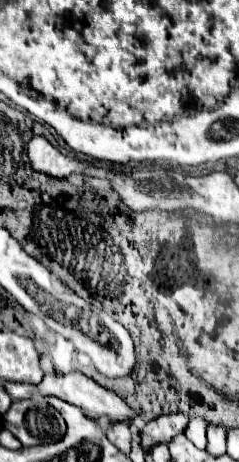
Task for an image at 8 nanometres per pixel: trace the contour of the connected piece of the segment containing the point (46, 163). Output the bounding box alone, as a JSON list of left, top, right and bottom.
[29,135,79,177]

